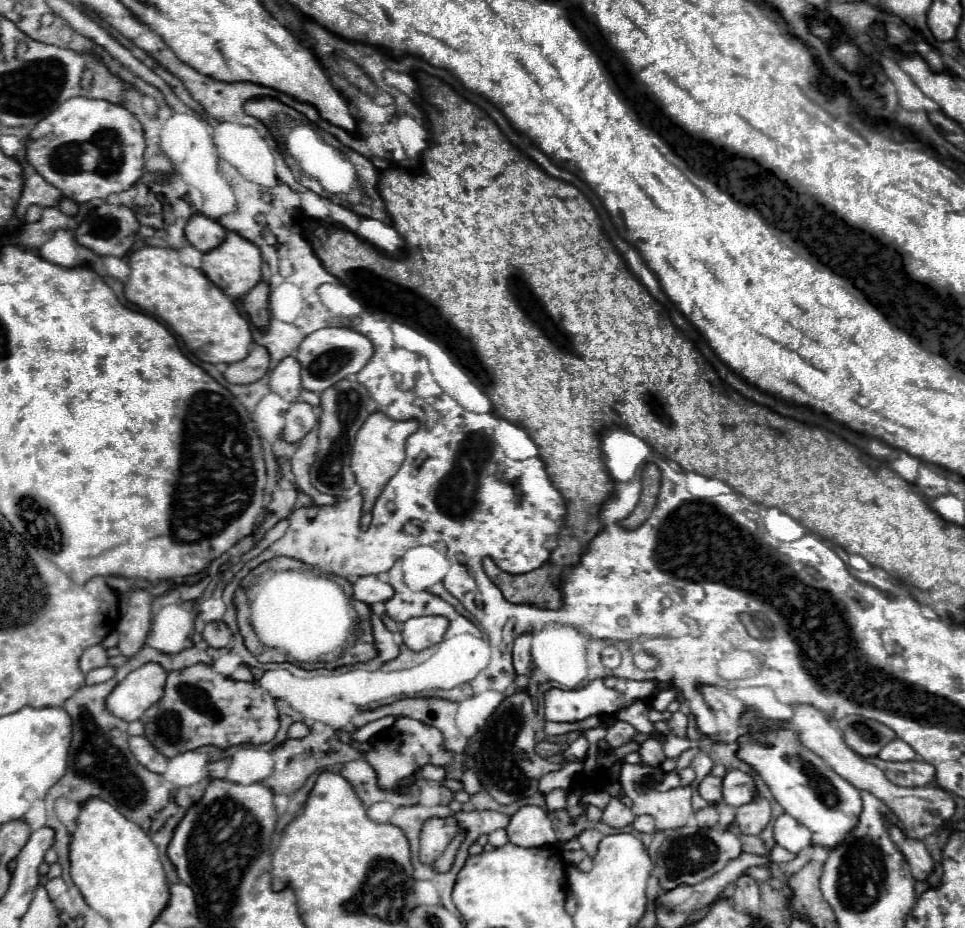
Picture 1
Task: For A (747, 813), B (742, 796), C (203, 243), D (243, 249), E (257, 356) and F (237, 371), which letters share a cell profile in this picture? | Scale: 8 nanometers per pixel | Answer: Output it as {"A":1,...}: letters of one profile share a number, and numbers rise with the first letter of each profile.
{"A":1,"B":2,"C":3,"D":4,"E":5,"F":5}

